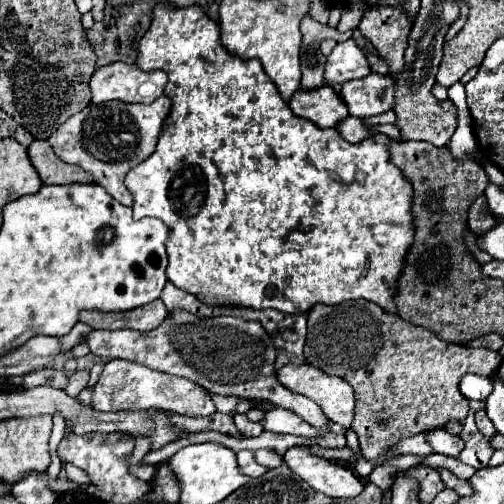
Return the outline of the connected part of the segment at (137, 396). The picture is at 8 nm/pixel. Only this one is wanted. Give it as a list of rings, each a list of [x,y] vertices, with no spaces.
[[[110,360],[104,366],[104,372],[94,386],[94,398],[92,406],[96,410],[104,412],[114,412],[114,410],[148,410],[148,408],[160,408],[160,410],[170,410],[178,412],[184,416],[210,416],[216,412],[212,396],[200,388],[198,384],[178,378],[166,372],[152,370],[148,366],[142,366],[138,362],[130,360]]]

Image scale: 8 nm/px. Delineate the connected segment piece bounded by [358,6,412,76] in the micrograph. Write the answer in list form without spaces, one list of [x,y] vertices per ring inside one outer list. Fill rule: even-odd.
[[[368,8],[360,22],[360,32],[374,44],[378,54],[388,62],[390,76],[402,68],[406,40],[410,34],[410,18],[396,8]]]

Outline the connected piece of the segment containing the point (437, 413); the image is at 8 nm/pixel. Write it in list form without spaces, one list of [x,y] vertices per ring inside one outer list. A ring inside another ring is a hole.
[[[348,300],[336,306],[316,304],[316,308],[310,308],[304,358],[306,364],[320,368],[326,374],[340,376],[354,386],[358,404],[356,404],[352,430],[358,434],[362,454],[372,462],[372,466],[384,464],[378,460],[380,454],[396,446],[400,438],[408,438],[414,434],[428,432],[432,428],[440,428],[450,418],[462,422],[468,414],[468,400],[458,390],[460,378],[468,372],[490,376],[502,362],[502,358],[494,350],[448,344],[446,340],[440,340],[430,330],[414,326],[402,320],[398,314],[384,312],[380,306],[368,300]]]

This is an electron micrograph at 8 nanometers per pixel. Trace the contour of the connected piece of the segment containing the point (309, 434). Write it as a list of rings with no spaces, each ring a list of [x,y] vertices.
[[[272,408],[266,412],[266,418],[262,420],[264,430],[276,432],[276,434],[294,434],[294,436],[304,436],[304,438],[320,438],[322,434],[316,432],[304,418],[300,418],[296,412],[284,410],[284,408]]]

